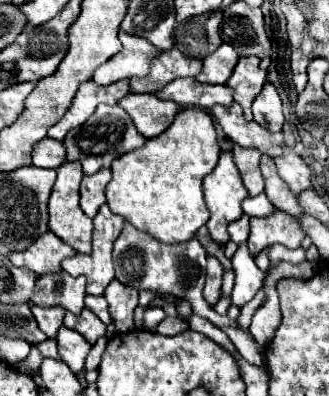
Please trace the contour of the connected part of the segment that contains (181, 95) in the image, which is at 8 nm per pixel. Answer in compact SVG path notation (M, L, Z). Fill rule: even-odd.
M183 78L183 80L173 80L167 84L167 88L155 92L161 100L173 100L181 108L187 106L197 106L197 108L213 108L215 104L227 106L233 102L233 92L229 86L211 86L211 84L201 84L195 78Z

